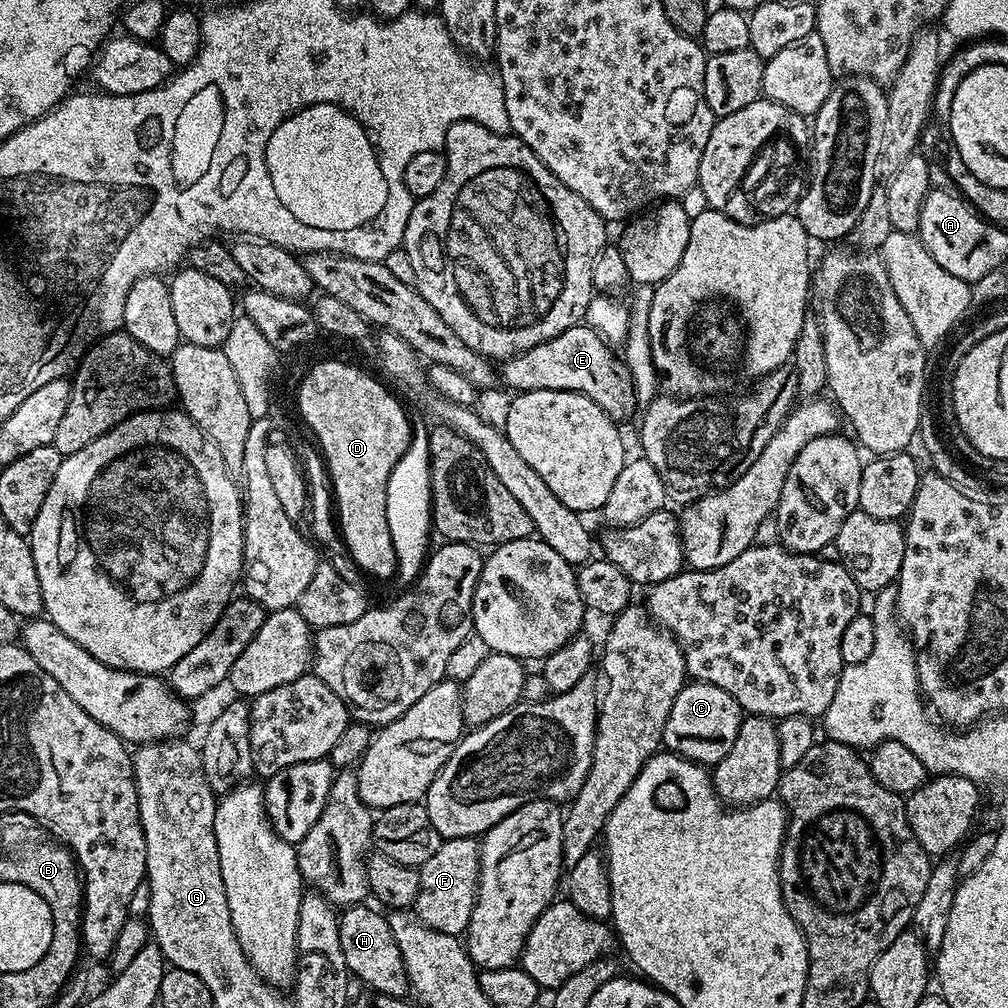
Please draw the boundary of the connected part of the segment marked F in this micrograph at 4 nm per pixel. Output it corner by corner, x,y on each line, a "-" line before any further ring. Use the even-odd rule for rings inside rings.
471,836
444,840
438,846
438,854
421,864
418,871
420,889
414,905
415,916
442,934
463,937
468,931
480,881
479,843

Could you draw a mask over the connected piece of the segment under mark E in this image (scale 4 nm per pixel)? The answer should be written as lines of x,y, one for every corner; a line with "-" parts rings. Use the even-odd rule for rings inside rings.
581,322
570,330
562,330
562,334
503,361
502,380
505,385
516,388
512,390
517,393
534,390
577,392
593,400
613,420
623,422
632,415
637,415
638,397
630,370
624,365
623,359
612,352
615,352
613,345
589,328
587,323

